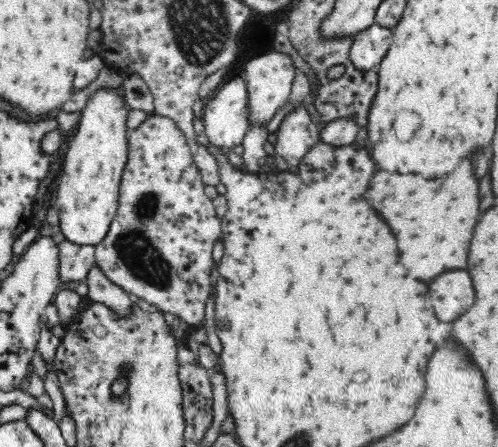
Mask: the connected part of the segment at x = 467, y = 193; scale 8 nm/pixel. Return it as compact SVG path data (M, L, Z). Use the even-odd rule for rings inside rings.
M464 160L452 174L446 174L438 180L424 180L414 174L390 172L374 172L370 178L366 202L392 228L392 234L398 240L398 250L410 258L408 262L412 262L406 266L416 274L416 278L422 276L422 282L432 282L438 274L452 268L466 268L468 246L480 216L478 182L472 172L474 168L470 160ZM408 238L418 240L414 240L412 246L406 246Z

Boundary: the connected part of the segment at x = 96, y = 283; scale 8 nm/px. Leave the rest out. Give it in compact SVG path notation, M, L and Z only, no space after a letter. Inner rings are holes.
M97 264L92 267L85 280L89 291L87 297L96 303L105 304L120 316L128 316L135 299L123 288L106 279L106 275L98 269Z

